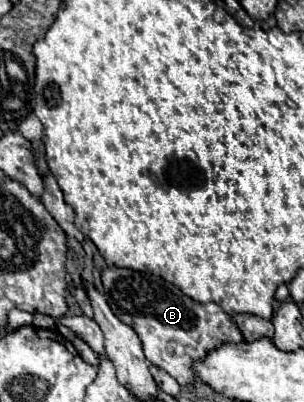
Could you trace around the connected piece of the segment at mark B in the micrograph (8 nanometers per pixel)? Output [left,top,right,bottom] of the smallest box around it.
[101,267,243,385]

